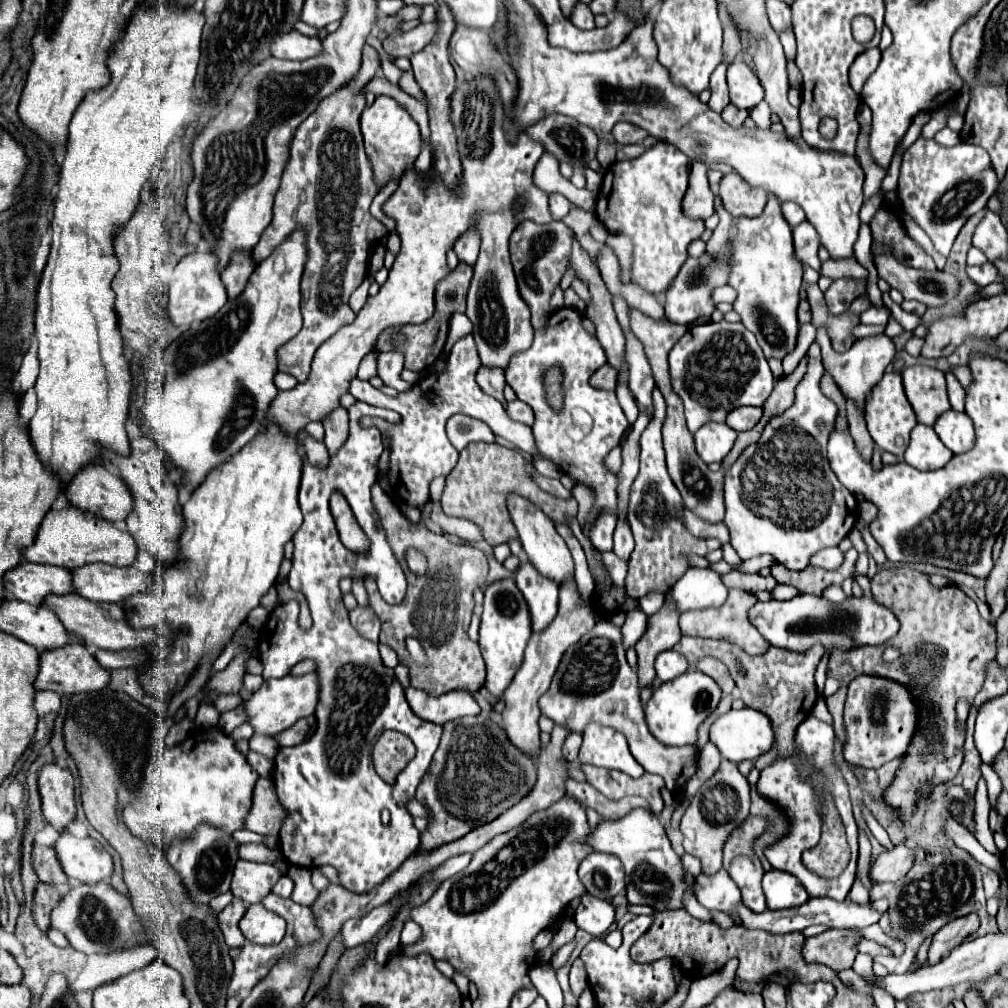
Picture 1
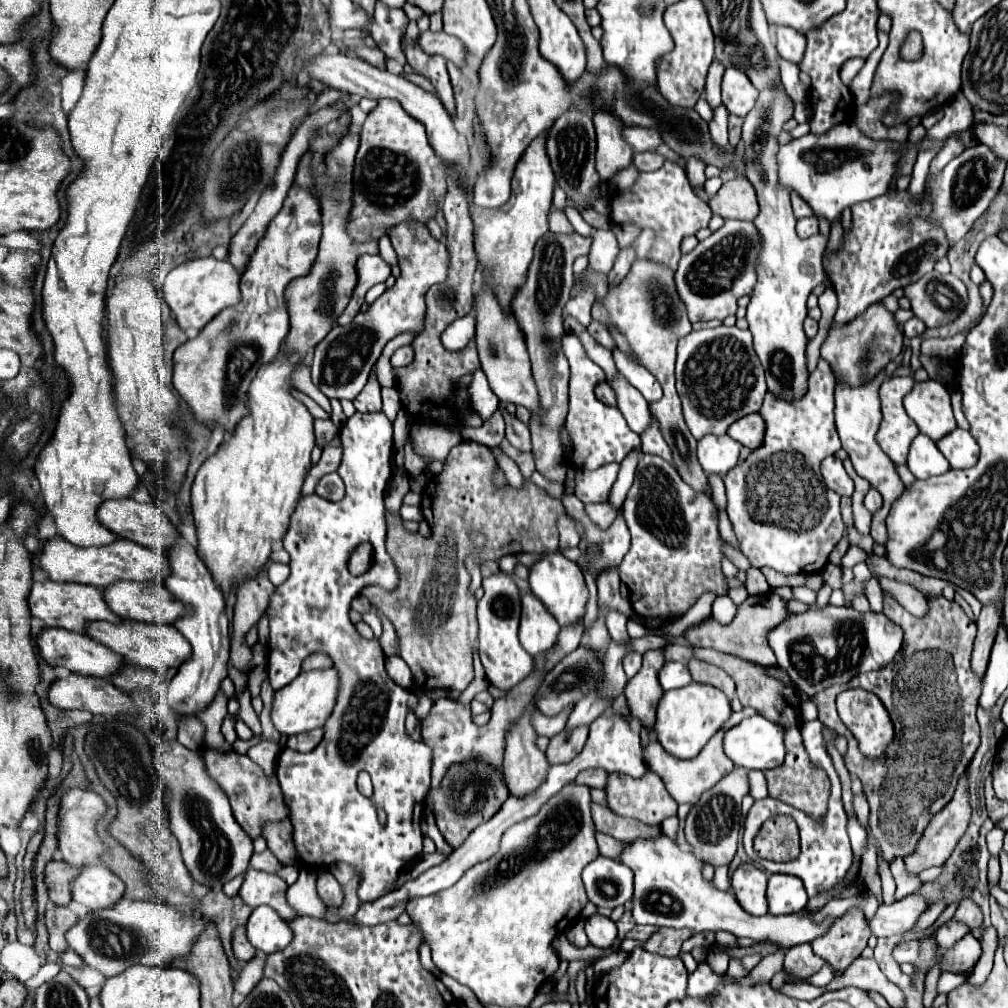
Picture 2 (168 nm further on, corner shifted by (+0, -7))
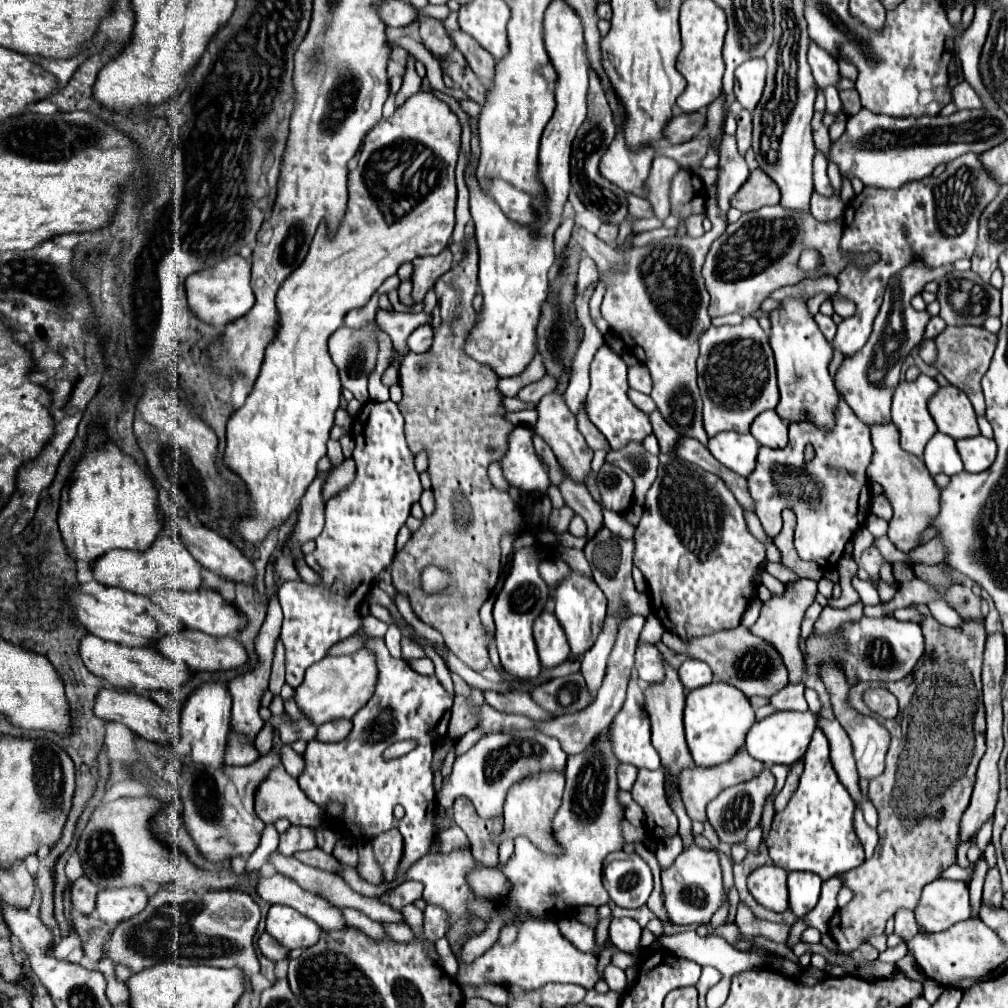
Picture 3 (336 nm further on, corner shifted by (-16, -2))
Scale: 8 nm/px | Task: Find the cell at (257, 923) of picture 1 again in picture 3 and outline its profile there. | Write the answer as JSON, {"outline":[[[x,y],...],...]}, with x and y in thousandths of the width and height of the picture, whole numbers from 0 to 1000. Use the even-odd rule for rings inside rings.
{"outline":[[[270,897],[264,909],[264,925],[286,942],[313,937],[319,921],[284,897]]]}

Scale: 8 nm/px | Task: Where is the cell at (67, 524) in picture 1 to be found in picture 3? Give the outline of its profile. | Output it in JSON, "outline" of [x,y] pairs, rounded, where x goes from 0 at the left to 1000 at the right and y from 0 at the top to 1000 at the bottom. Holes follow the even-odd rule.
{"outline":[[[161,528],[161,534],[155,534],[147,546],[109,546],[107,550],[99,552],[91,562],[93,575],[105,581],[117,581],[135,589],[153,589],[161,583],[169,585],[194,585],[200,577],[198,560],[187,550],[183,540],[167,528]]]}

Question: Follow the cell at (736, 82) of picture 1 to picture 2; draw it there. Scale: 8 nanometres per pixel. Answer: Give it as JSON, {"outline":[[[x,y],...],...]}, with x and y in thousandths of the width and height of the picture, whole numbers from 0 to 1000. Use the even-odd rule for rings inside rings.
{"outline":[[[720,68],[716,76],[716,102],[722,112],[740,116],[742,110],[748,106],[752,96],[750,86],[742,80],[740,72],[734,68]]]}

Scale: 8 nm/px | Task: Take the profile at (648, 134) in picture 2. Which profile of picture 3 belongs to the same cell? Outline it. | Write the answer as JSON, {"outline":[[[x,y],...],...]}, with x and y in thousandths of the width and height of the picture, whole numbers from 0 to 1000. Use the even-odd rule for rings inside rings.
{"outline":[[[688,111],[688,113],[675,113],[669,115],[661,125],[659,125],[659,137],[665,143],[677,143],[688,137],[688,133],[694,133],[698,127],[698,113]]]}

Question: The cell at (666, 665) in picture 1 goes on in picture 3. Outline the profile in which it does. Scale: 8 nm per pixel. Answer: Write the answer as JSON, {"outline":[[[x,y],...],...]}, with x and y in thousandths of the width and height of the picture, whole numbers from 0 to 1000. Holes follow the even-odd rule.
{"outline":[[[683,653],[675,663],[673,663],[673,669],[675,669],[675,677],[681,681],[681,685],[688,685],[692,681],[698,681],[698,679],[704,679],[706,677],[706,665],[700,657],[694,657],[690,653]]]}

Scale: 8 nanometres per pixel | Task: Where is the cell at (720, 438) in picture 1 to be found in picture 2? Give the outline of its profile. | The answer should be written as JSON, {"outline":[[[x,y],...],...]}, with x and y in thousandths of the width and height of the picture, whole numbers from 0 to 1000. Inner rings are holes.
{"outline":[[[700,432],[692,438],[692,457],[700,471],[720,471],[726,463],[730,463],[734,445],[736,441],[724,432]]]}

